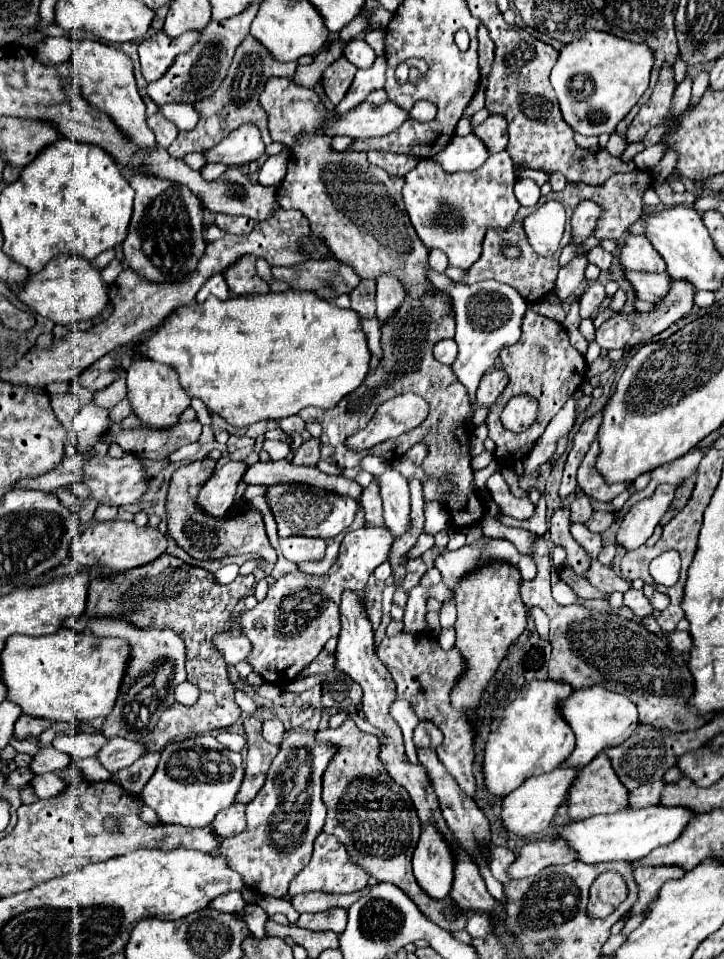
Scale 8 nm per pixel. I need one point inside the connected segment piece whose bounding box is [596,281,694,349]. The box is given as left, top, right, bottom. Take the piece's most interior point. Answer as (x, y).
(623, 331)

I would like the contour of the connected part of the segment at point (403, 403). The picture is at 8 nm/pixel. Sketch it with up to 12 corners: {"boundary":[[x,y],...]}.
{"boundary":[[402,393],[382,403],[366,429],[356,451],[396,438],[426,419],[428,403]]}

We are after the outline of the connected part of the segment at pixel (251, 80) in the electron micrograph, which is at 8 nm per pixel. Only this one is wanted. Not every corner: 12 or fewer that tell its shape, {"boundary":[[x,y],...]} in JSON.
{"boundary":[[248,33],[222,85],[200,103],[194,131],[168,153],[204,153],[242,123],[270,145],[258,95],[272,75],[294,75]]}

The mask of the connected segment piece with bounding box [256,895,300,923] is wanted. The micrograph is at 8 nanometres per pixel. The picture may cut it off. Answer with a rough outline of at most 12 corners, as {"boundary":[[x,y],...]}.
{"boundary":[[260,895],[262,905],[270,917],[284,913],[290,923],[296,923],[300,913],[292,909],[288,899],[274,899]]}

